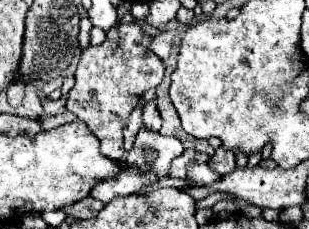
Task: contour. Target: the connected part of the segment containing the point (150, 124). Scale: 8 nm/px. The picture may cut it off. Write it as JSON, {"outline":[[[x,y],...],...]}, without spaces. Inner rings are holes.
{"outline":[[[149,101],[143,107],[143,127],[149,129],[149,131],[159,131],[161,129],[161,117],[159,117],[155,101]]]}

